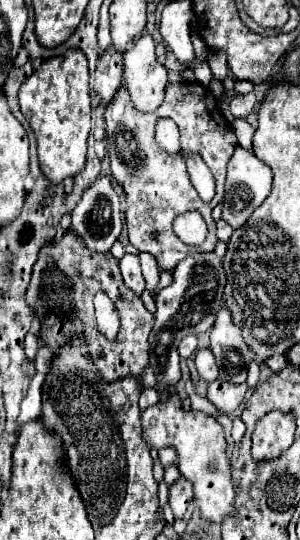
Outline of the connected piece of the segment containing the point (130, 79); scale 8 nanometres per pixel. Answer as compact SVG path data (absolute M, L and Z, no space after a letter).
M149 34L139 36L123 58L123 84L133 106L139 112L155 112L167 86L167 70L157 62L155 40Z

